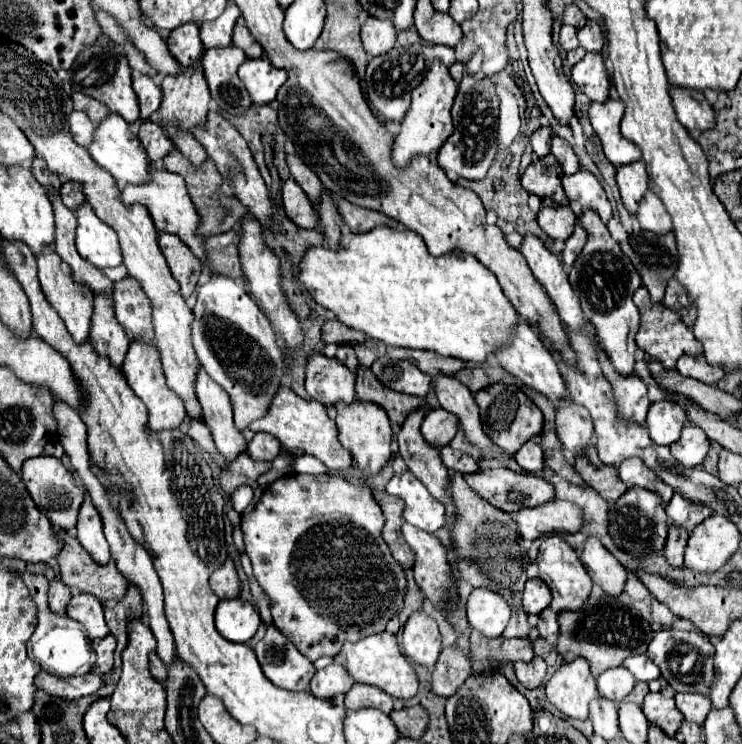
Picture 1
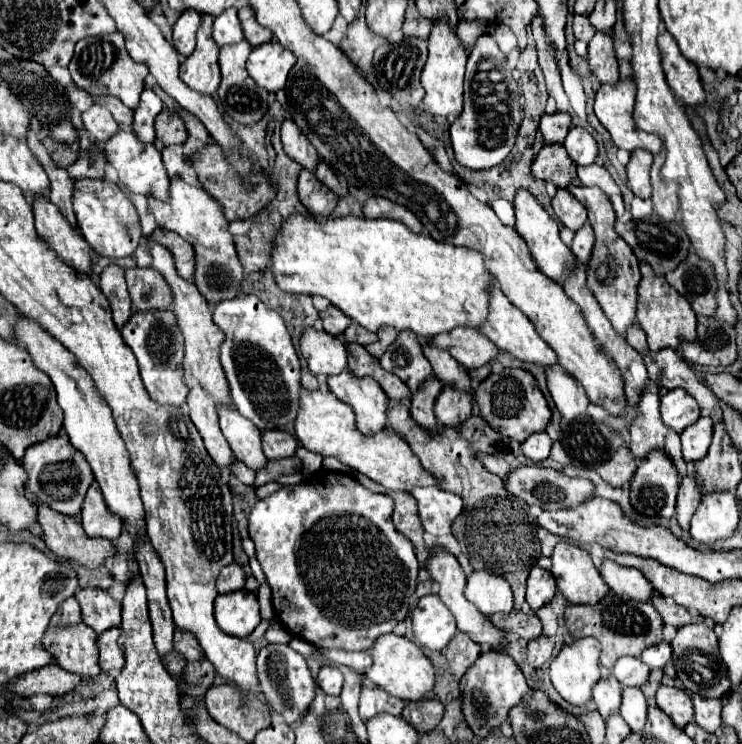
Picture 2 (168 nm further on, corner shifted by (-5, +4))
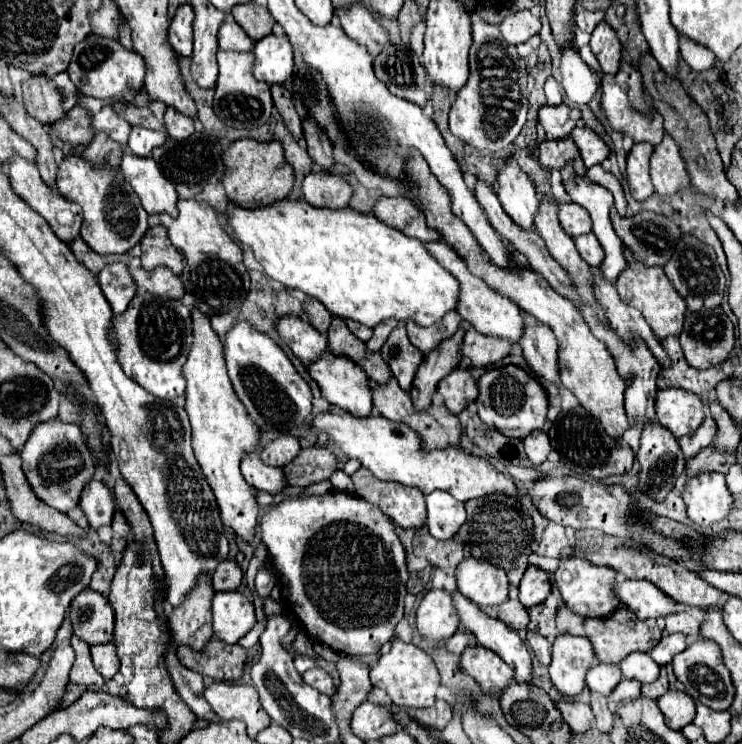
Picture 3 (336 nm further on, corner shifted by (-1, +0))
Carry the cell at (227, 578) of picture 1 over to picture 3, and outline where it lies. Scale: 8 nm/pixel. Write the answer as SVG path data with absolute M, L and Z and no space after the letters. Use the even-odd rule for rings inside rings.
M231 560L221 562L211 576L215 590L237 590L241 584L241 578L243 578L243 570L239 568L237 562L231 562Z

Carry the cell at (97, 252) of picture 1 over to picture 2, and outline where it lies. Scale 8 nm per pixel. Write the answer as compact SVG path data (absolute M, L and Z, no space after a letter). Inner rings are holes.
M79 180L75 184L73 192L73 208L77 214L77 222L81 228L83 238L87 244L99 254L107 258L125 258L135 252L139 246L137 232L141 230L137 210L131 204L129 196L121 192L121 188L115 182L109 180ZM125 224L137 224L137 232L127 232Z

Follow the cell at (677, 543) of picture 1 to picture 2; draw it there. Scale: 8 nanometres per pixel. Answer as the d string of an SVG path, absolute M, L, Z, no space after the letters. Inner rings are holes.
M687 476L685 480L681 480L679 494L677 494L677 508L675 508L675 518L683 532L689 532L689 522L691 522L695 510L699 508L699 502L701 502L699 488L697 488L695 480L691 476Z

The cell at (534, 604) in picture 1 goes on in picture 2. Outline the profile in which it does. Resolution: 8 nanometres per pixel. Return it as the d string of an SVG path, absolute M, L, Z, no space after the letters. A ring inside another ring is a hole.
M535 566L527 580L527 604L531 606L531 610L539 610L541 606L551 602L551 598L555 596L555 590L557 588L555 588L553 574L549 570Z

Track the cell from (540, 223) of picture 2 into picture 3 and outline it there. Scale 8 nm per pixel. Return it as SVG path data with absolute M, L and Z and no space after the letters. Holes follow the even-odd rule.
M509 158L497 174L497 192L503 210L525 230L533 230L533 218L539 208L539 196L533 180L521 166Z

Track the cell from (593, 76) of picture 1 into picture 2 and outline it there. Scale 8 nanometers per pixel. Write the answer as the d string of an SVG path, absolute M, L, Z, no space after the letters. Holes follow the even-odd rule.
M597 32L593 36L593 40L589 42L587 62L591 72L597 76L601 84L617 84L619 70L617 70L615 50L613 50L613 38L609 34Z

